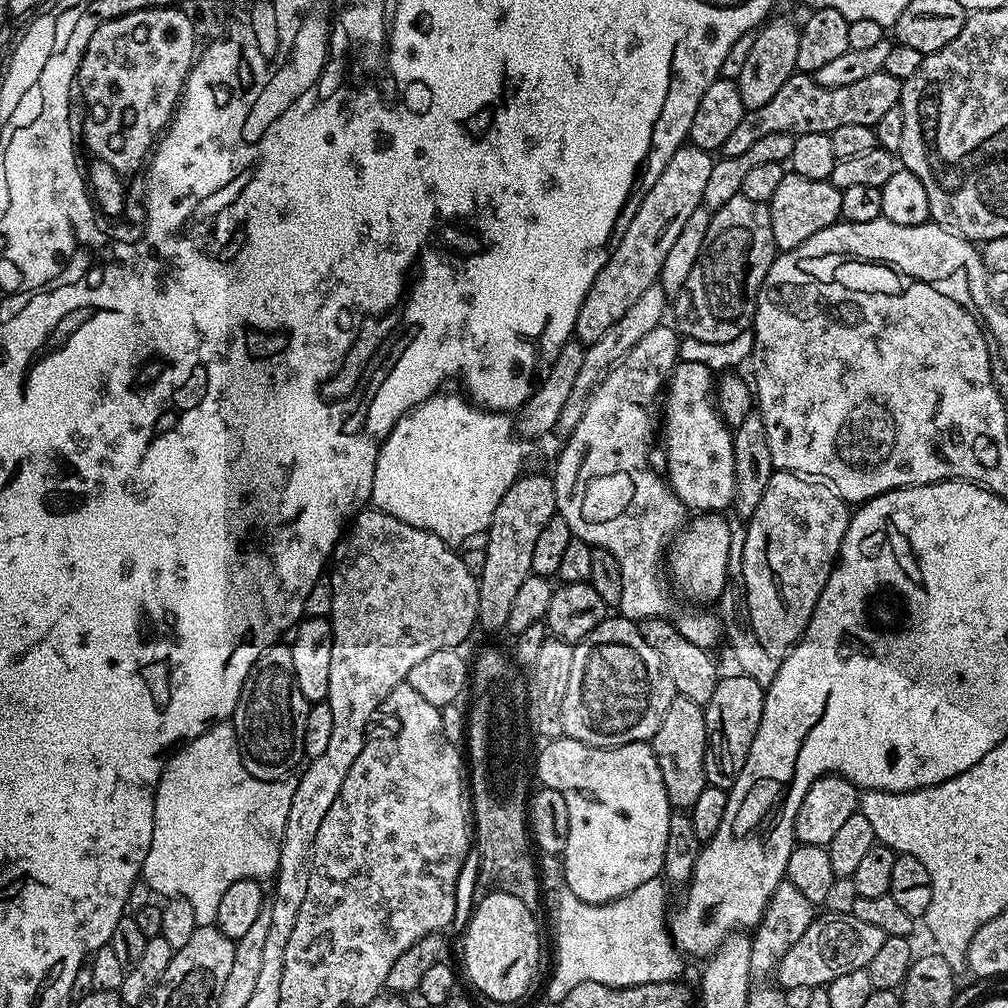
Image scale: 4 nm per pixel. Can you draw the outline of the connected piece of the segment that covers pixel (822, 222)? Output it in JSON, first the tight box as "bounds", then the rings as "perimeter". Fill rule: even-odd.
{"bounds":[767,170,842,252],"perimeter":[[[788,170],[785,171],[782,183],[774,193],[774,198],[769,200],[767,205],[770,214],[770,230],[774,230],[776,247],[780,252],[789,252],[791,248],[802,246],[802,242],[806,242],[806,238],[814,238],[814,234],[818,234],[818,230],[826,230],[831,224],[837,223],[841,219],[842,191],[833,186],[831,179],[802,178],[802,174]]]}

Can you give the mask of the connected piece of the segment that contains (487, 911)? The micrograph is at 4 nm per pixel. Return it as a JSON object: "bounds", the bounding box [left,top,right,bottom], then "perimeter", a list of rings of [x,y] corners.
{"bounds":[464,892,540,1004],"perimeter":[[[489,892],[479,899],[480,905],[473,910],[464,932],[464,968],[482,995],[500,1004],[512,1004],[527,994],[540,964],[537,917],[514,894]]]}

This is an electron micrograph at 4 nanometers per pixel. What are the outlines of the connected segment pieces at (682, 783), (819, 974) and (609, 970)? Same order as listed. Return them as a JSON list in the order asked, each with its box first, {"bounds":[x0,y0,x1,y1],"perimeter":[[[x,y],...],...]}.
[{"bounds":[651,696,706,810],"perimeter":[[[677,696],[670,702],[670,710],[662,718],[662,726],[651,738],[652,752],[662,770],[662,782],[666,786],[666,798],[676,810],[691,810],[698,802],[698,794],[706,786],[704,779],[704,755],[706,754],[706,718],[701,705]]]},{"bounds":[775,911,885,990],"perimeter":[[[825,911],[823,915],[817,915],[813,919],[806,934],[802,934],[802,938],[798,938],[798,942],[794,942],[794,946],[790,946],[775,965],[775,983],[781,989],[787,990],[798,986],[814,989],[826,986],[834,978],[850,974],[850,970],[867,968],[870,958],[878,954],[885,938],[884,932],[878,930],[878,926],[870,926],[851,914],[843,916]]]},{"bounds":[548,879,684,1001],"perimeter":[[[663,879],[647,880],[617,900],[605,900],[603,904],[591,904],[572,892],[561,891],[556,900],[556,969],[548,984],[549,1001],[566,998],[582,982],[629,988],[676,980],[684,964],[664,921],[664,888]]]}]

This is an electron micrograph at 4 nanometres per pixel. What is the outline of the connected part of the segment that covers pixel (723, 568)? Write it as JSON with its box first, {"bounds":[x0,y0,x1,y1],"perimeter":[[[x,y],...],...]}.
{"bounds":[666,514,733,604],"perimeter":[[[700,514],[696,521],[685,527],[679,533],[680,537],[671,544],[666,552],[666,564],[668,560],[668,572],[676,583],[676,588],[688,600],[697,600],[704,604],[707,600],[716,602],[724,592],[727,578],[727,555],[730,552],[730,536],[733,529],[728,527],[723,515]]]}

